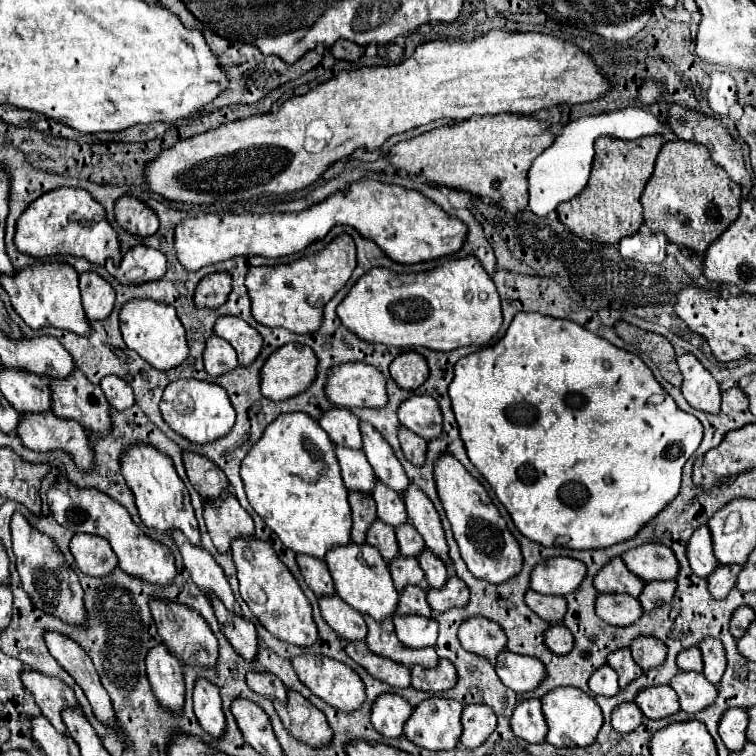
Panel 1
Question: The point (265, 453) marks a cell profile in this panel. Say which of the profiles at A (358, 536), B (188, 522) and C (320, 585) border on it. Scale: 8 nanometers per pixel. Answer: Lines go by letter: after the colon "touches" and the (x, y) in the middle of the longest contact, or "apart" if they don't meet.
A: touches (351, 516)
B: apart
C: touches (310, 556)

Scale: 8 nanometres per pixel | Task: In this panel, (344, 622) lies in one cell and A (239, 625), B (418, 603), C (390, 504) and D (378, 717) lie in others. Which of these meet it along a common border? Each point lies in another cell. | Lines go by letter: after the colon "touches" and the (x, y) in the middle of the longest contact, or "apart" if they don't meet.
A: apart
B: apart
C: apart
D: apart

